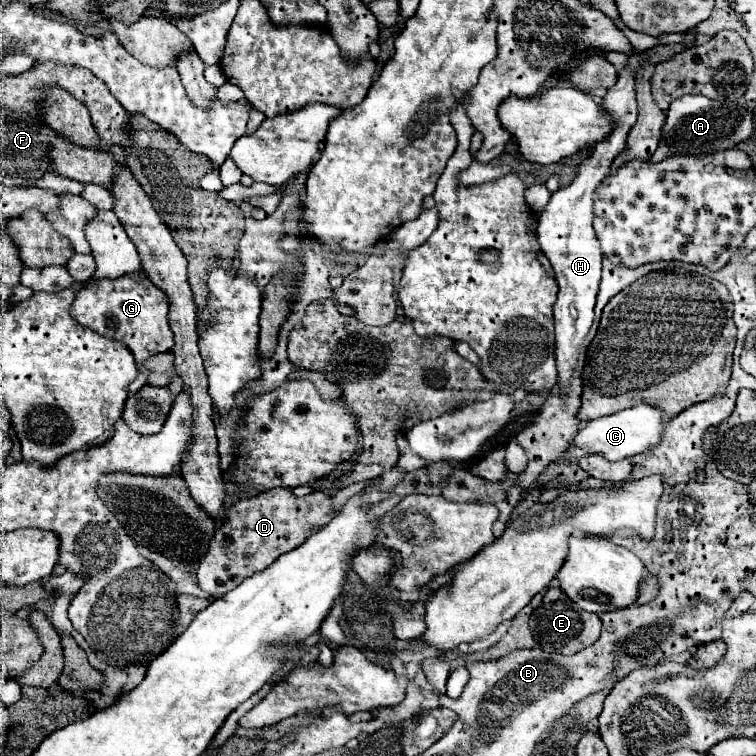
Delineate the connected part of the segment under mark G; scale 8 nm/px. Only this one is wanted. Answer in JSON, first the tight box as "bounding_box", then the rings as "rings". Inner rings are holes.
{"bounding_box":[69,272,175,394],"rings":[[[137,272],[137,276],[121,276],[117,280],[91,280],[77,292],[69,312],[89,330],[109,340],[117,340],[129,348],[139,370],[139,376],[129,386],[131,394],[145,384],[149,374],[141,362],[153,354],[169,352],[175,344],[169,328],[169,300],[165,300],[165,292],[161,292],[161,288],[157,288],[143,272]]]}

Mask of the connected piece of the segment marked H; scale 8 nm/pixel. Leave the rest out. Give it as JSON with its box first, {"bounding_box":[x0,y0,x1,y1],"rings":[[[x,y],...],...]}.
{"bounding_box":[537,66,637,388],"rings":[[[625,66],[619,72],[617,84],[601,100],[605,112],[609,112],[613,120],[617,120],[617,128],[613,128],[613,136],[589,148],[589,156],[579,164],[575,180],[567,188],[559,188],[557,192],[551,194],[549,204],[543,208],[537,226],[537,240],[541,244],[543,254],[549,258],[553,266],[555,280],[559,282],[559,296],[553,312],[555,312],[555,344],[557,344],[555,356],[557,356],[559,384],[563,388],[569,386],[577,360],[577,350],[581,346],[581,340],[587,336],[591,328],[595,296],[601,280],[603,254],[593,230],[593,192],[597,184],[609,174],[613,160],[625,150],[627,134],[637,120],[637,102],[635,102],[633,86],[635,86],[635,74]]]}

